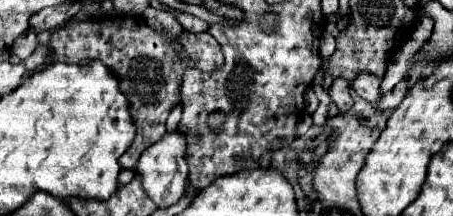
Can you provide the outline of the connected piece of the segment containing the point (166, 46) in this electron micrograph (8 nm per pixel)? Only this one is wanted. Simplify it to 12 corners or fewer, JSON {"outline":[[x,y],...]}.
{"outline":[[137,19],[53,33],[47,63],[99,59],[131,97],[133,169],[165,133],[179,81],[213,71],[213,35],[183,31],[183,51]]}

